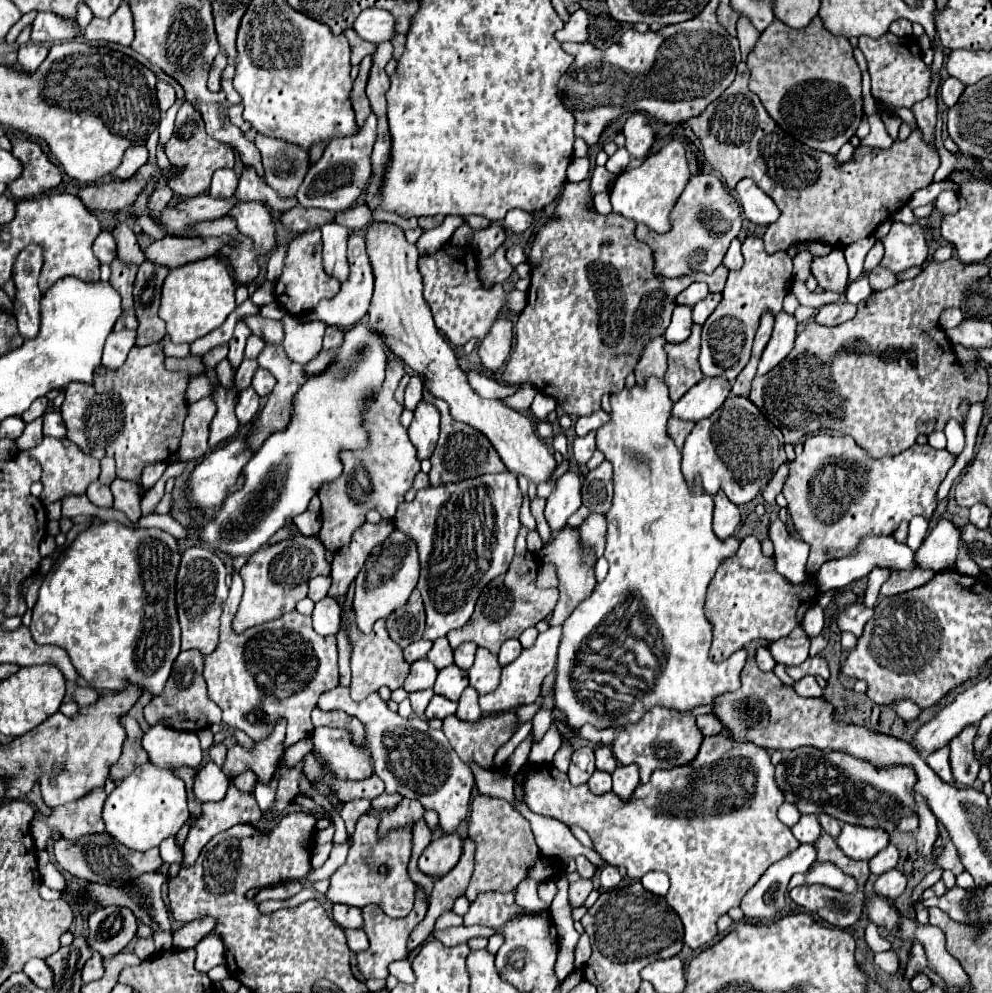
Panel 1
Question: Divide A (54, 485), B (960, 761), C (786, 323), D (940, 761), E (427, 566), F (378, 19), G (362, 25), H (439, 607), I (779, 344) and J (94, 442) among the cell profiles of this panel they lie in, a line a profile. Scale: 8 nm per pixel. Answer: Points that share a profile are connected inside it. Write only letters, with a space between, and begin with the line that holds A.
A
B
C I
D
E H
F G
J

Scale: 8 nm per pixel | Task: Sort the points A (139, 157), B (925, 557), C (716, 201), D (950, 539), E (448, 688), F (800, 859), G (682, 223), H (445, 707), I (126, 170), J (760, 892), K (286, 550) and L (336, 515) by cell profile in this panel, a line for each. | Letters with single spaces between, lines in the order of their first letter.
A I
B D
C G
E
F J
H
K
L

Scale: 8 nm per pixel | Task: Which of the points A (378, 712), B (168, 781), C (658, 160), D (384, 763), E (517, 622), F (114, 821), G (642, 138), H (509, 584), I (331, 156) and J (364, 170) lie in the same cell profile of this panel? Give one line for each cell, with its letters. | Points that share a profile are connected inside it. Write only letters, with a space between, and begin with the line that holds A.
A D
B F
C
E H
G
I J

